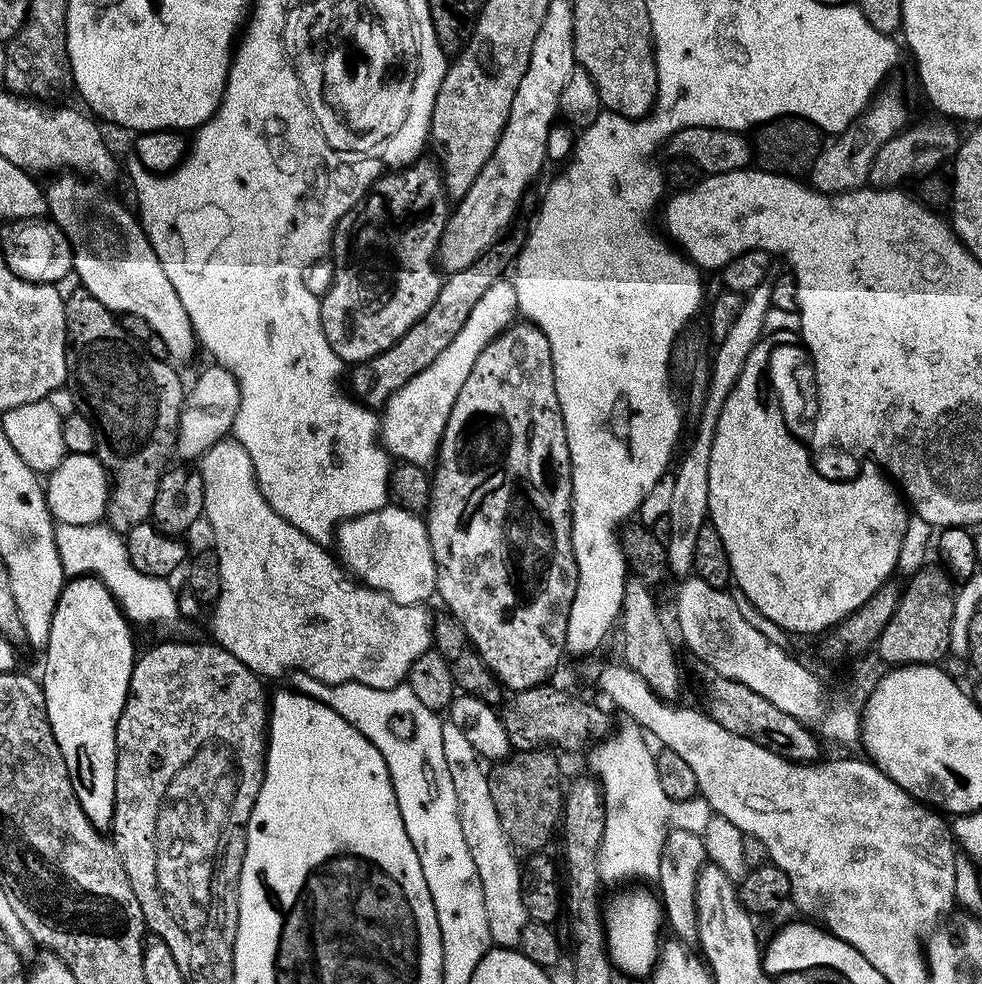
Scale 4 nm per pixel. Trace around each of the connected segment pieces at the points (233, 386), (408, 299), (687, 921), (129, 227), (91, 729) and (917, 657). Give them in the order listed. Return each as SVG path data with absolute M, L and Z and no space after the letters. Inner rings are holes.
M209 363L209 368L200 372L196 385L187 389L184 397L184 408L180 412L180 427L174 445L175 455L184 462L192 462L203 456L205 450L225 439L232 427L232 420L240 405L240 391L238 382L225 368L219 364ZM193 459L193 460L192 460Z
M417 159L403 168L389 170L376 179L372 187L365 192L364 197L346 214L342 214L342 218L336 223L336 228L332 231L330 256L336 269L332 284L320 296L320 317L322 318L322 330L326 334L326 342L330 342L334 354L338 354L338 358L345 365L355 366L382 354L382 350L390 350L390 346L394 346L394 342L398 342L398 338L402 338L402 334L406 334L406 330L410 330L410 326L414 326L414 322L418 322L418 318L422 318L422 314L426 314L426 310L430 310L430 306L434 306L434 298L438 298L442 276L438 271L437 256L440 251L440 239L450 215L450 197L444 190L444 182L439 167L431 159L429 159L430 161L424 159Z
M675 828L669 831L660 869L656 875L655 883L658 887L658 896L661 901L662 912L665 921L673 930L671 932L681 943L693 945L697 941L697 904L696 887L698 886L698 874L706 863L704 855L704 837L699 831L691 832L688 828Z
M83 175L58 176L60 177L57 180L46 184L48 216L53 224L57 224L63 230L72 244L72 271L75 279L80 279L77 281L82 287L90 294L94 294L94 298L98 298L98 302L102 302L102 306L106 306L112 312L142 317L152 327L153 333L157 337L160 335L165 350L169 352L167 355L173 361L190 359L192 344L194 348L192 323L178 294L166 278L166 270L162 270L162 262L158 262L158 254L154 254L148 235L144 232L137 215L123 208L114 197L107 196L98 185L91 184L93 181Z
M95 574L77 576L69 579L61 590L53 612L49 642L43 653L42 687L48 721L54 730L58 750L62 750L78 806L82 806L92 825L101 830L111 829L116 805L116 727L128 697L132 668L138 655L138 648L132 645L131 630L130 621L121 612L111 590Z
M925 564L907 579L901 591L899 606L876 643L876 651L886 662L885 665L936 664L944 656L947 657L956 592L950 574L941 565L938 566Z

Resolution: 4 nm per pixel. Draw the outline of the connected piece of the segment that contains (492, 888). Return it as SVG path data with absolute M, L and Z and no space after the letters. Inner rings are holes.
M450 722L442 723L442 754L446 754L447 770L455 793L458 794L462 836L482 881L482 898L485 899L486 920L489 923L492 943L495 947L515 949L519 947L522 930L529 922L521 896L521 865L518 860L508 860L508 864L504 864L504 860L496 860L500 852L513 851L502 830L494 802L490 799L487 773L480 766L482 760L476 755L474 746L470 746L466 734L462 734L462 726L454 726ZM484 856L488 856L488 860L484 860ZM480 860L484 860L484 864L480 864ZM500 864L504 864L504 868L500 868Z

